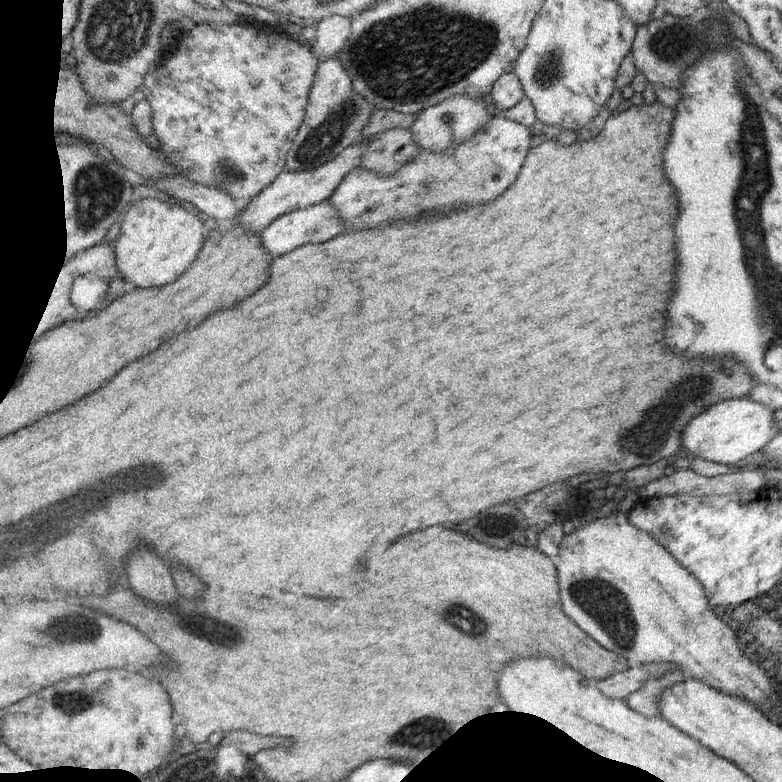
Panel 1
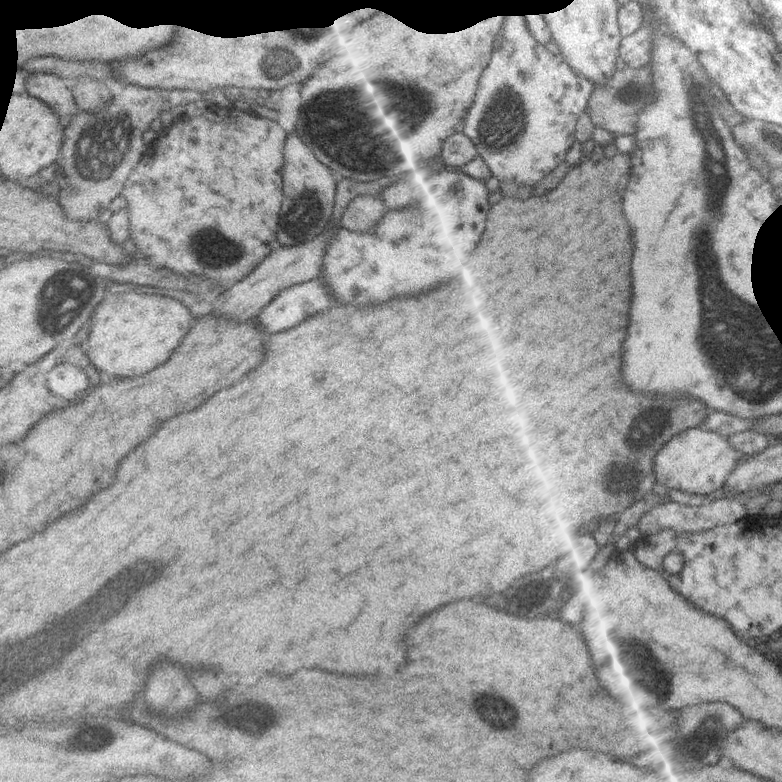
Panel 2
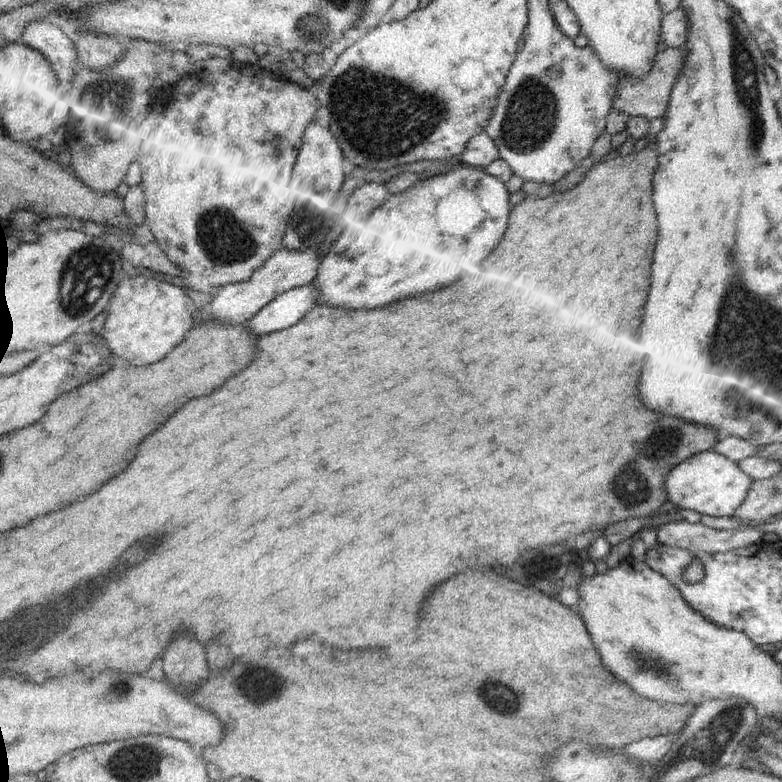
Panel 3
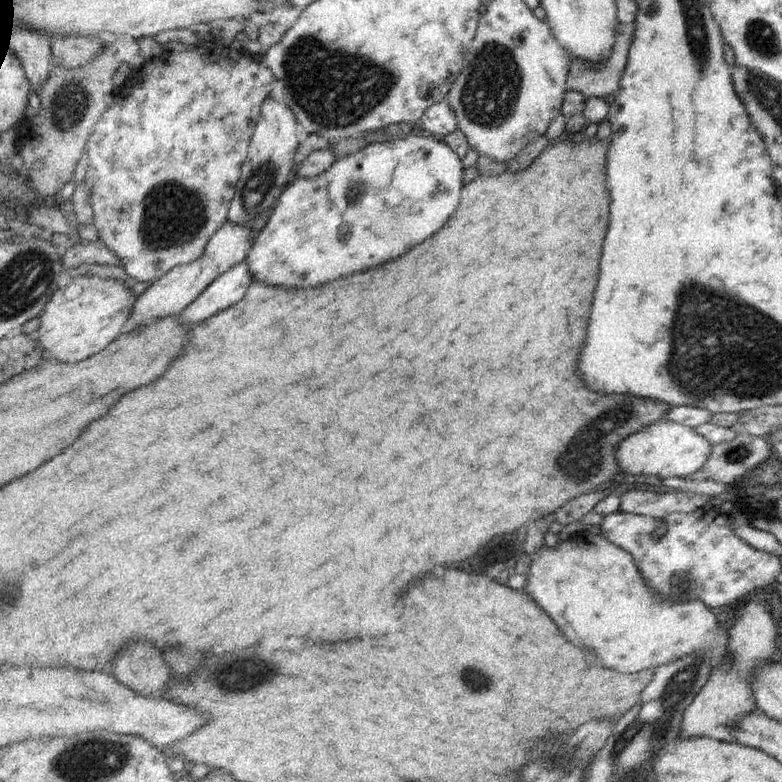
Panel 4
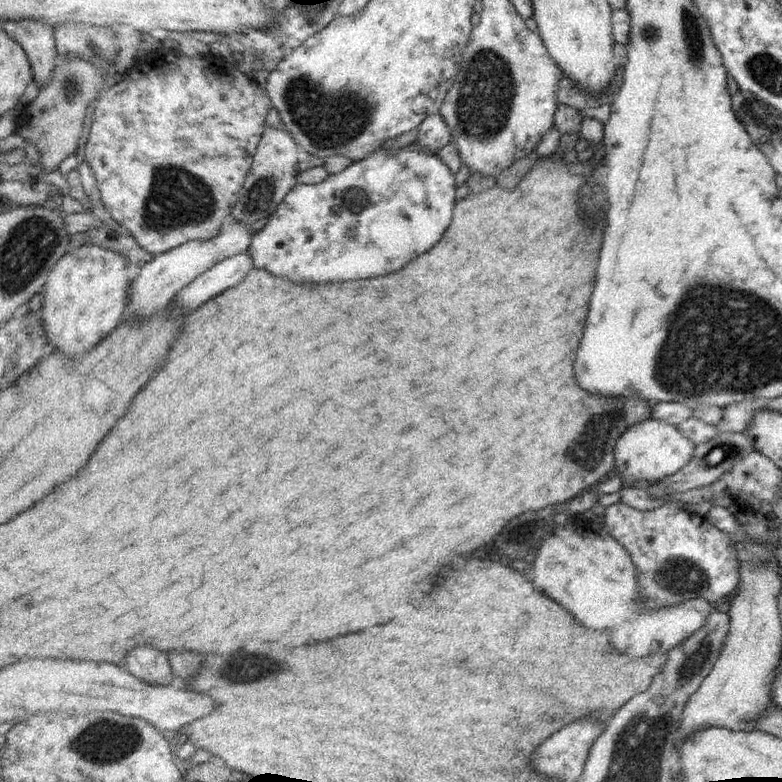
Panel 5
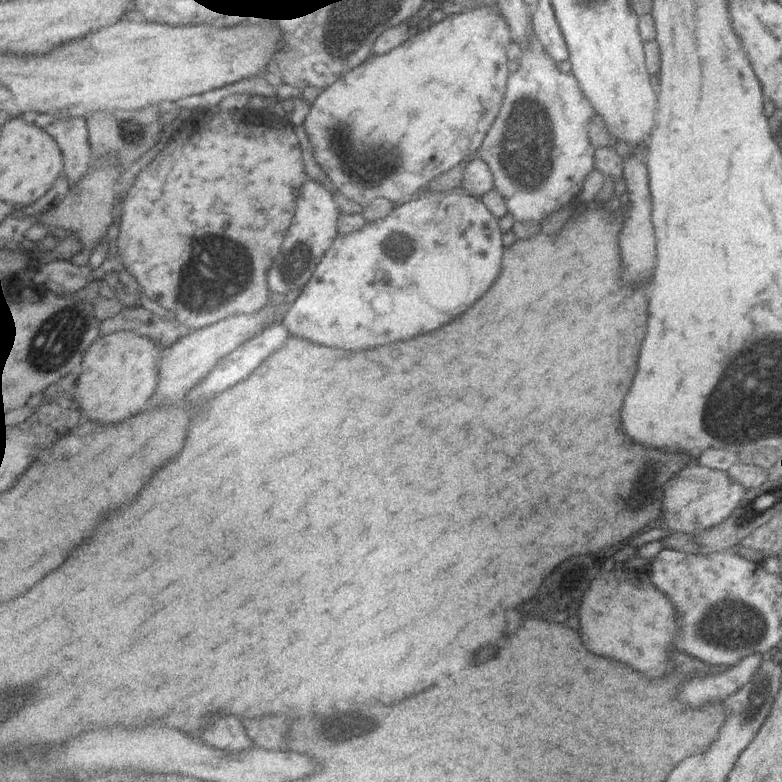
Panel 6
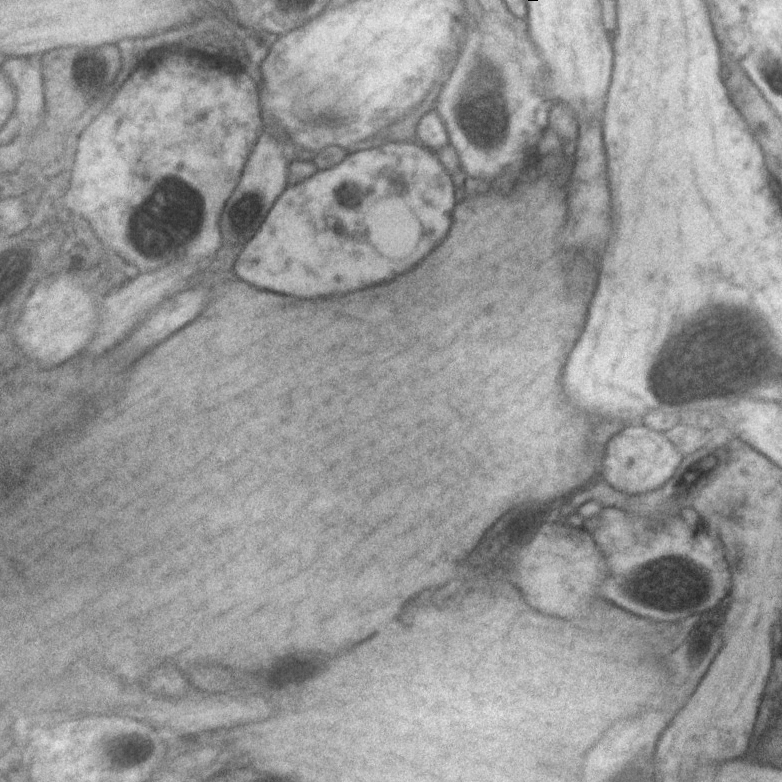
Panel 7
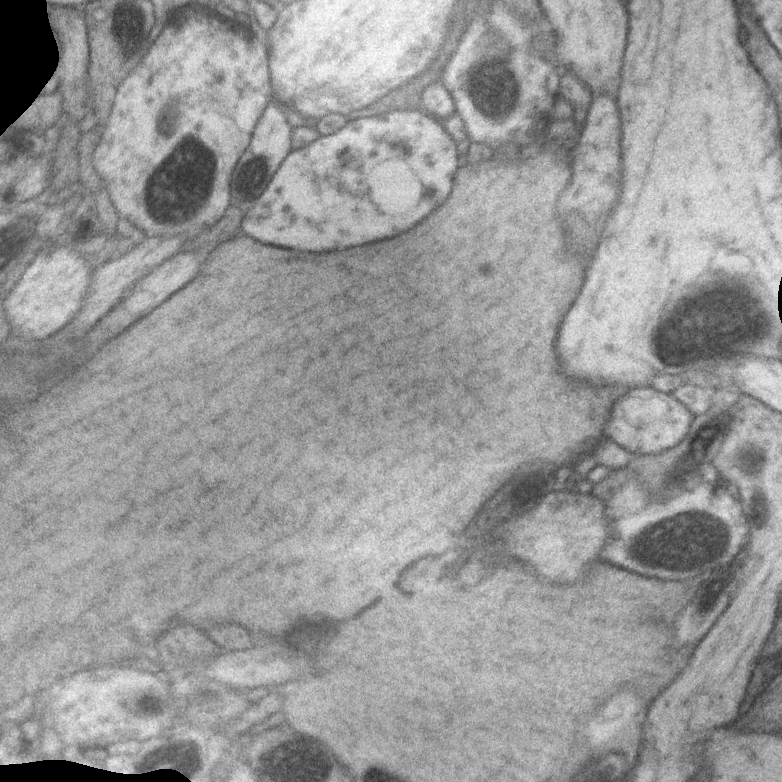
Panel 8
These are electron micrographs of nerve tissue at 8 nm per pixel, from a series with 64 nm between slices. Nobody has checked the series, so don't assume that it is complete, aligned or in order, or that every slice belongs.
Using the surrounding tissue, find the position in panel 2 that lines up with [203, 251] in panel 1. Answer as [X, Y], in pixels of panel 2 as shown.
[197, 333]

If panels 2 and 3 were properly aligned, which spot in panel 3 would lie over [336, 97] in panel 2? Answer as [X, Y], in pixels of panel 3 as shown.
[367, 74]

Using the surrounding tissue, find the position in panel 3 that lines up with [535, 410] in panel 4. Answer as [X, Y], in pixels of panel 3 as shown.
[591, 426]

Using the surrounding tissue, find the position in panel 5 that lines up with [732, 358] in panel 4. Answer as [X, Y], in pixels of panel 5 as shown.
[729, 344]

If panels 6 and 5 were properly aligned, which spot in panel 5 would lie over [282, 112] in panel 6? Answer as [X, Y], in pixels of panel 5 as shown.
[246, 67]

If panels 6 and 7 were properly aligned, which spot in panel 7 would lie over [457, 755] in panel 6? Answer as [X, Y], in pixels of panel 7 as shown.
[391, 705]

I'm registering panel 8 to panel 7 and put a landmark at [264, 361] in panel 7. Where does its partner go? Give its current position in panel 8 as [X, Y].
[265, 312]

